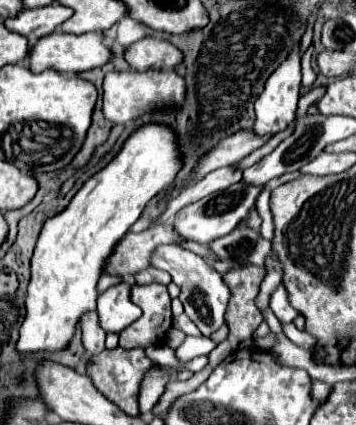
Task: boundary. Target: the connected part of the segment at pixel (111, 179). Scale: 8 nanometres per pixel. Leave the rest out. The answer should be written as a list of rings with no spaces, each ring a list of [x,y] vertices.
[[[145,123],[125,139],[119,153],[101,171],[81,185],[61,213],[43,223],[31,257],[27,315],[19,331],[19,351],[59,351],[67,347],[79,317],[95,309],[95,287],[105,259],[139,219],[147,201],[171,185],[177,169],[181,169],[181,161],[177,161],[173,129],[163,123]]]

